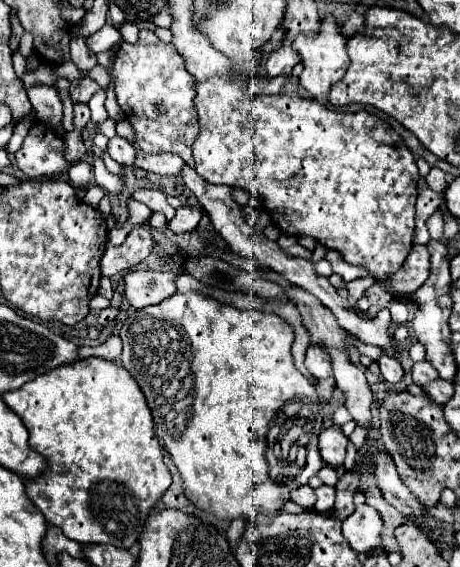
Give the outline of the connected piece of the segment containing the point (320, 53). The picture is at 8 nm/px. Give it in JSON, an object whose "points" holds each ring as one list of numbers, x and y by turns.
{"points":[[325,17,319,23,319,31,315,35,299,33,293,41,293,49,301,53,303,73,299,75,301,85,305,89,307,97,313,97,317,101,325,101,329,97,329,89,343,79,345,71,349,69,349,55,347,55,347,37,341,33,341,25,333,17]]}

